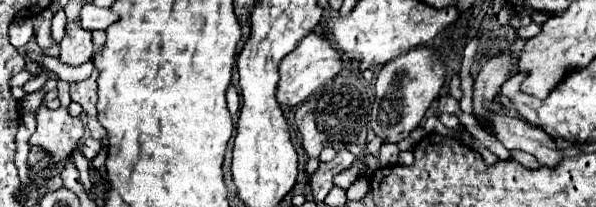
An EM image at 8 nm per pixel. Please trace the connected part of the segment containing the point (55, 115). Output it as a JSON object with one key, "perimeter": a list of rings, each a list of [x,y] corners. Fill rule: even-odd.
{"perimeter":[[[43,105],[37,113],[37,129],[29,143],[41,147],[51,157],[51,165],[59,165],[73,155],[83,133],[81,119],[71,117],[65,107],[51,111]]]}

